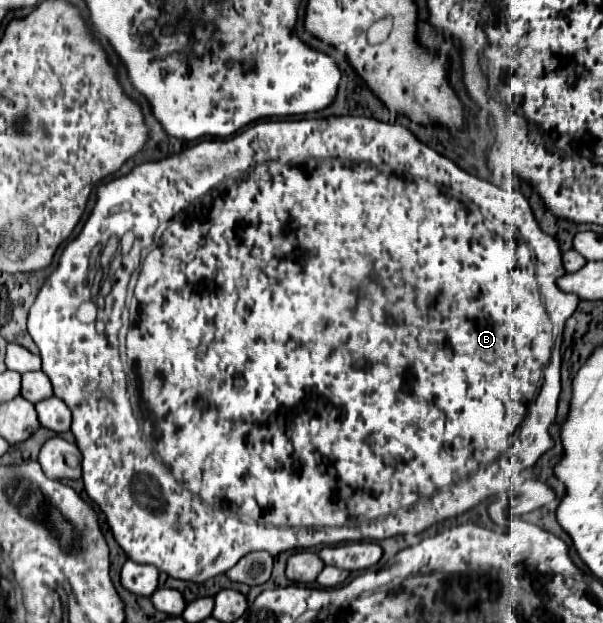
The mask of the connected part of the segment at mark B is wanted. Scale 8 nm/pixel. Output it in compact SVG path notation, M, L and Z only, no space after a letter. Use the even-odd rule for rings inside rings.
M351 115L265 121L231 139L201 141L165 159L141 163L127 175L101 185L97 195L99 201L81 233L65 247L57 269L41 287L29 311L27 327L41 351L43 371L53 383L55 395L73 413L71 431L83 453L85 491L107 515L115 541L123 547L129 559L155 565L173 579L205 583L211 577L227 573L251 551L269 551L275 557L289 549L309 549L365 539L381 541L405 533L417 535L439 521L473 509L487 497L507 493L505 489L511 489L515 471L519 473L533 467L537 459L553 447L549 425L555 419L561 393L563 329L565 321L575 313L581 301L577 295L557 287L557 279L565 275L559 243L555 237L541 231L529 201L519 191L507 191L465 173L453 161L421 143L409 129ZM171 219L173 221L165 229L159 245L143 261L129 309L129 377L137 381L141 397L141 415L135 417L127 395L127 375L119 357L117 333L121 329L121 307L125 305L125 291L131 276L141 265L141 249L149 247L157 227ZM127 231L135 235L135 243L133 249L123 255L123 277L107 295L107 309L111 311L107 327L103 333L97 333L95 323L85 325L75 317L79 303L87 301L91 293L89 257L95 247L103 249L109 237L121 237Z

